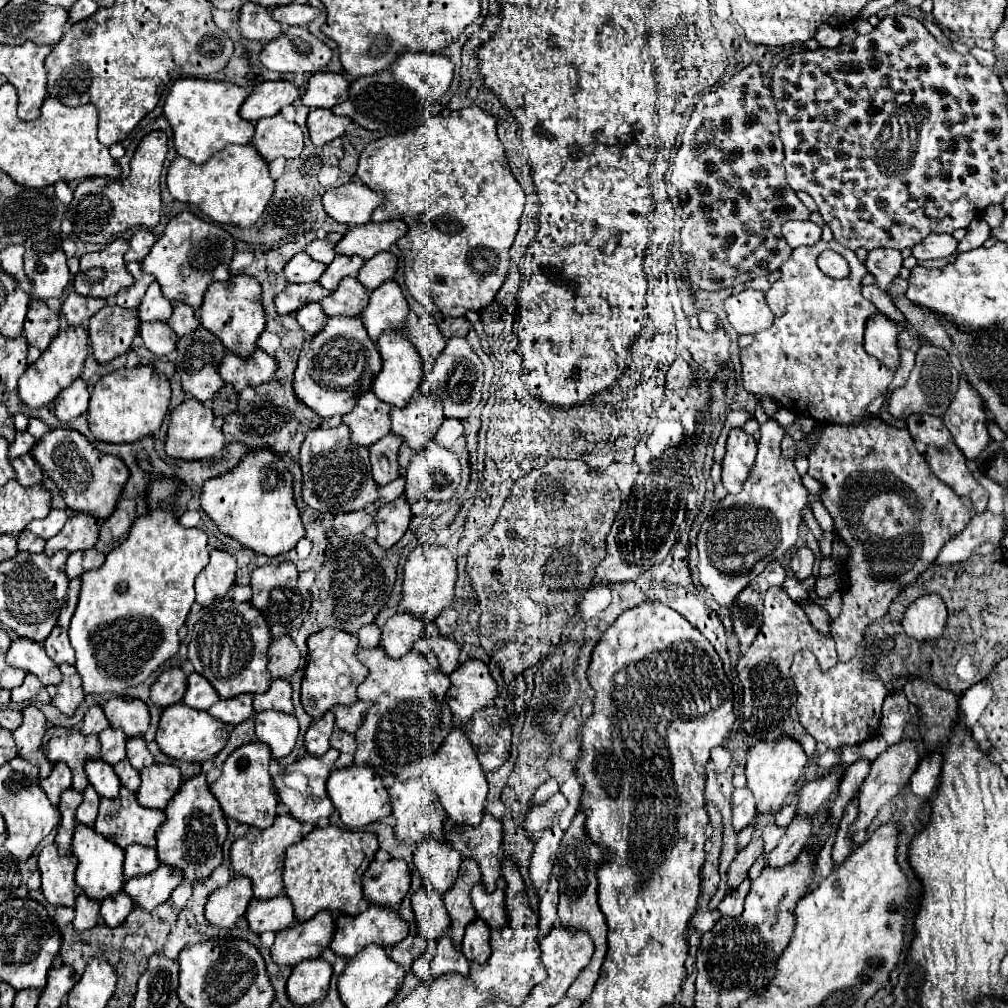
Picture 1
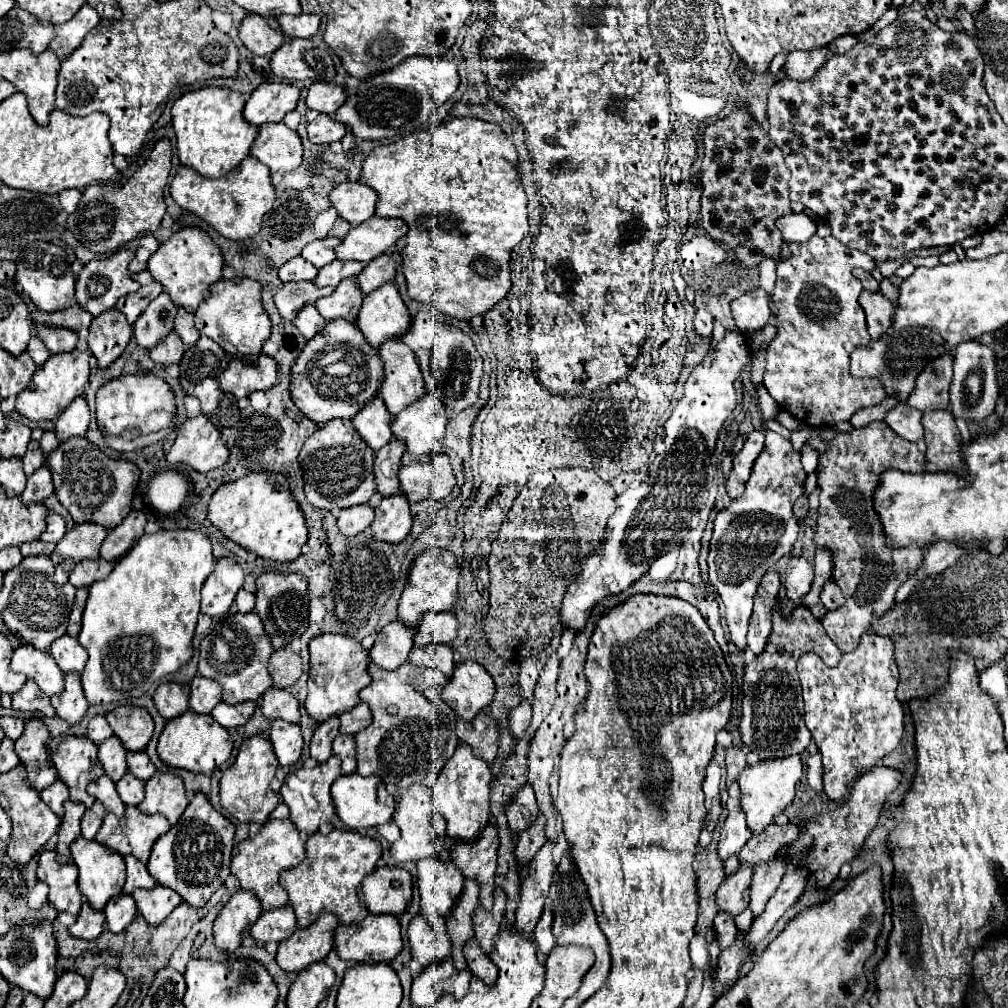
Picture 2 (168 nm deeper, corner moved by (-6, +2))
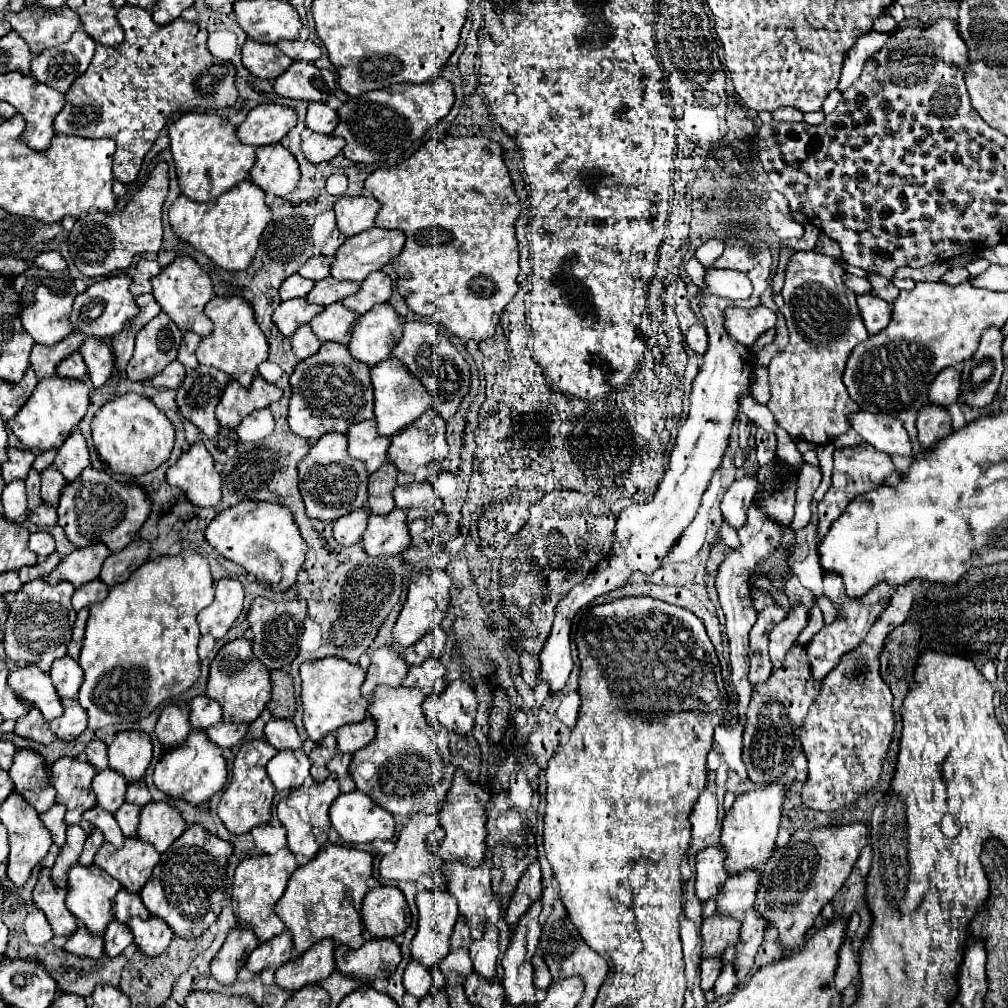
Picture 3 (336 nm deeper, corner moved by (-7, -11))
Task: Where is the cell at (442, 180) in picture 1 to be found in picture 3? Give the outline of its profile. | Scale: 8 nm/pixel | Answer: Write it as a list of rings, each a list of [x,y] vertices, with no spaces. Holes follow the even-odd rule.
[[[432,138],[402,164],[380,168],[364,182],[366,192],[382,204],[376,226],[396,228],[406,234],[406,244],[398,264],[394,264],[400,296],[412,312],[434,320],[434,324],[444,326],[462,340],[480,342],[490,338],[502,310],[518,290],[516,222],[520,218],[520,204],[504,164],[504,154],[504,148],[488,138]]]

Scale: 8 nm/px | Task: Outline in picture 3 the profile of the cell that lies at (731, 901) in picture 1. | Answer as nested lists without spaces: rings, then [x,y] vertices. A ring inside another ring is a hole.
[[[716,954],[716,956],[702,958],[700,970],[702,970],[702,974],[700,974],[700,978],[702,978],[702,990],[708,992],[708,990],[714,986],[716,978],[718,978],[718,974],[720,974],[720,970],[722,970],[722,956]]]

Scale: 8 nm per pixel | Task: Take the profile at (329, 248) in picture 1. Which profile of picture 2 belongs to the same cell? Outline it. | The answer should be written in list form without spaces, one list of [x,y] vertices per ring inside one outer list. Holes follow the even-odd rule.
[[[319,239],[319,241],[311,241],[303,251],[301,257],[305,257],[309,263],[313,263],[317,269],[331,263],[335,259],[335,251],[333,251],[333,241],[329,239]]]

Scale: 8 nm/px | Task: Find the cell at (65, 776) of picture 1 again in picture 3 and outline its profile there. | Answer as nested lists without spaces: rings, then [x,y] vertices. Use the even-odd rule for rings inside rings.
[[[54,804],[50,810],[46,810],[46,812],[40,814],[40,820],[46,824],[46,828],[48,828],[50,834],[52,834],[54,844],[58,844],[58,846],[64,846],[64,840],[66,840],[64,812],[66,812],[66,806]]]

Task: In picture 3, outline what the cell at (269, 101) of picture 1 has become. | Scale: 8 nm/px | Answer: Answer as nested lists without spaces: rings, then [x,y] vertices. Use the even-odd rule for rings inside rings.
[[[260,104],[252,108],[246,120],[238,126],[242,144],[262,146],[280,142],[298,122],[296,110],[280,104]]]

